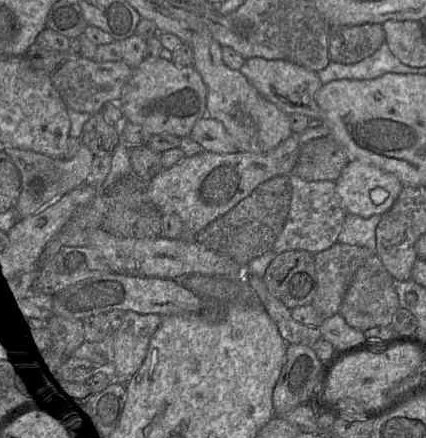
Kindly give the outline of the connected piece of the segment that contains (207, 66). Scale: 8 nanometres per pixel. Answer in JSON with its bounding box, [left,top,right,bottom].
[190,27,291,153]

